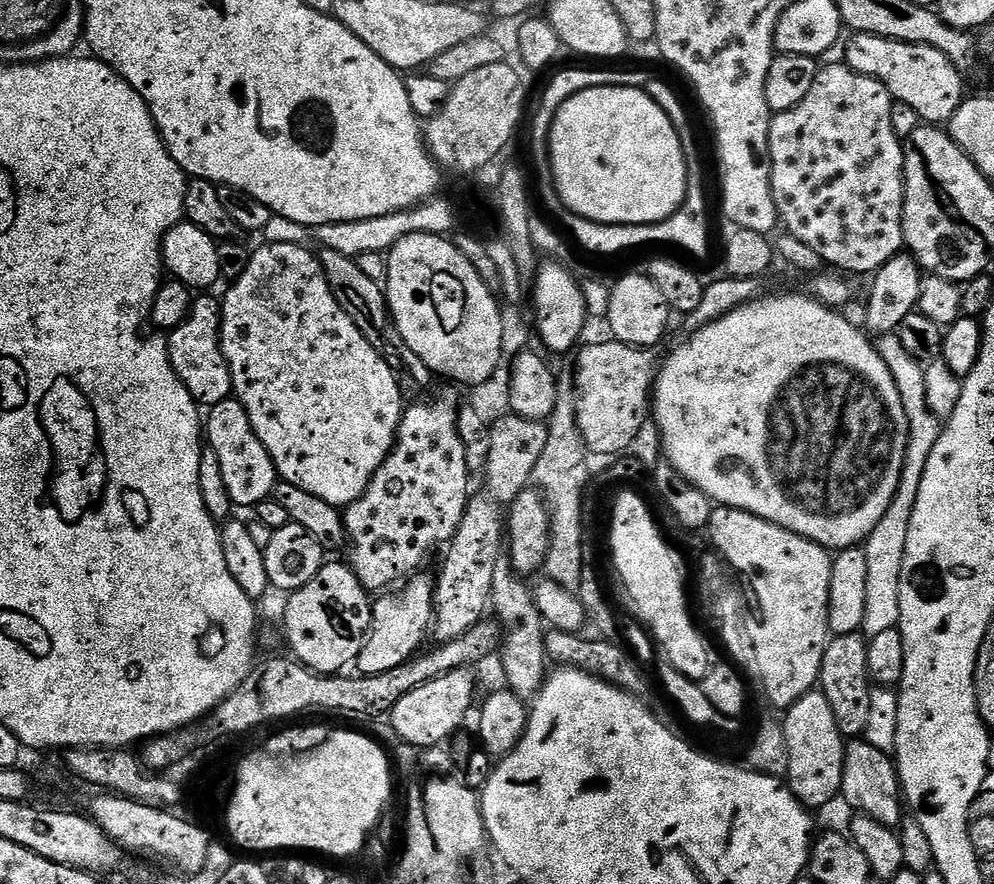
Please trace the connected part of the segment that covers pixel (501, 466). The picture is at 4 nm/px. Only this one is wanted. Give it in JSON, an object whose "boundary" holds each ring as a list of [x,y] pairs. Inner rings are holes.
{"boundary":[[[507,414],[500,421],[491,425],[489,460],[482,473],[484,493],[473,495],[468,501],[468,509],[464,512],[462,522],[458,526],[455,536],[447,545],[448,557],[444,560],[444,569],[440,572],[440,580],[434,584],[434,623],[430,629],[433,637],[439,643],[445,644],[470,630],[480,620],[485,619],[492,599],[494,586],[494,566],[502,557],[502,543],[506,532],[506,508],[511,506],[519,492],[525,491],[532,484],[532,471],[542,457],[546,447],[548,425],[542,420],[531,420],[525,416]]]}

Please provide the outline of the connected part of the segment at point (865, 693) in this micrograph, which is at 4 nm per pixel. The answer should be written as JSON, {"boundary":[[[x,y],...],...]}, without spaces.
{"boundary":[[[860,632],[835,637],[824,651],[824,661],[820,667],[819,691],[823,692],[830,702],[840,731],[848,738],[856,735],[859,737],[865,731],[870,716],[873,689],[868,686],[868,645],[869,641]]]}

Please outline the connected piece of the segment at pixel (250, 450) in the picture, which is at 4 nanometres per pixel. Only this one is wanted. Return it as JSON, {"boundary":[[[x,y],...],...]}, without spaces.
{"boundary":[[[229,398],[207,409],[206,444],[218,458],[220,473],[233,505],[240,507],[241,504],[242,507],[251,509],[275,493],[278,483],[276,463],[261,442],[248,411],[239,400]]]}

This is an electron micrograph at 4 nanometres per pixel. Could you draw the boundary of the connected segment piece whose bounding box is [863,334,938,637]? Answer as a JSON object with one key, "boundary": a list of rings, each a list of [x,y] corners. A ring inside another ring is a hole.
{"boundary":[[[884,334],[877,341],[877,348],[894,376],[898,386],[898,394],[902,398],[902,406],[907,420],[906,447],[902,478],[886,514],[882,514],[882,522],[874,526],[874,530],[863,545],[866,554],[866,614],[863,631],[869,637],[882,634],[882,630],[890,630],[900,623],[900,579],[902,578],[902,558],[906,554],[906,534],[914,502],[918,498],[918,486],[922,482],[922,474],[926,470],[926,462],[930,450],[936,444],[938,424],[928,407],[926,380],[920,376],[920,368],[912,361],[908,348],[896,337],[896,334]]]}

